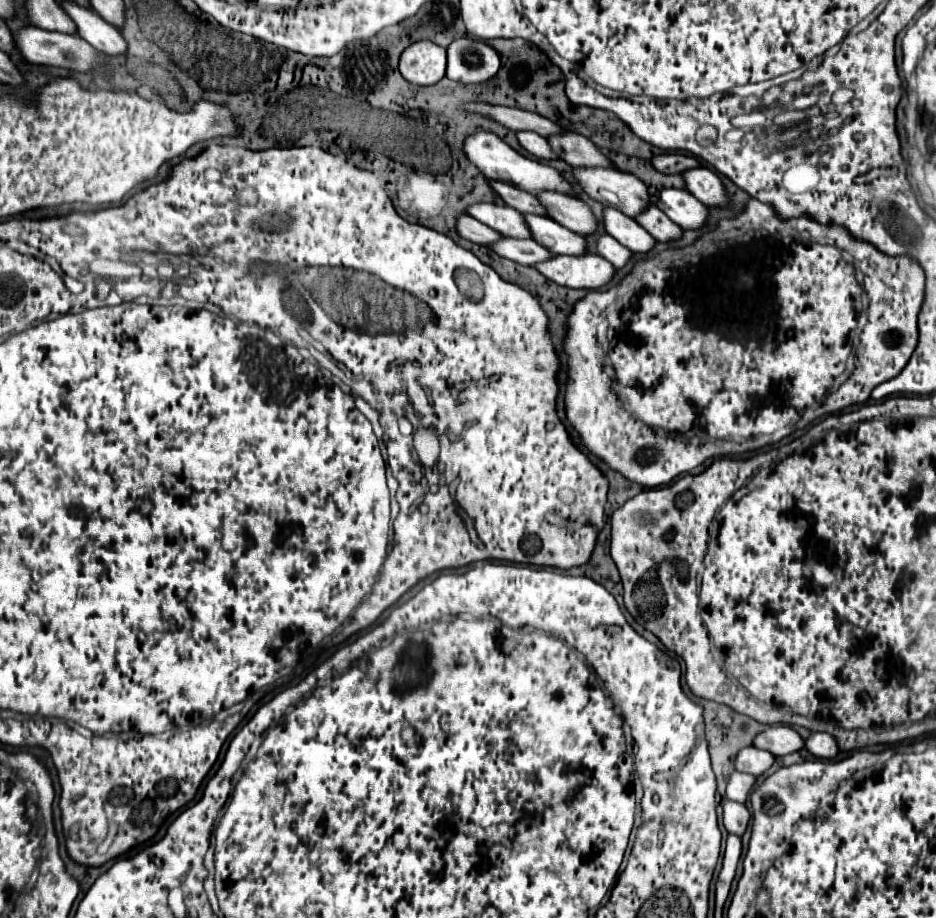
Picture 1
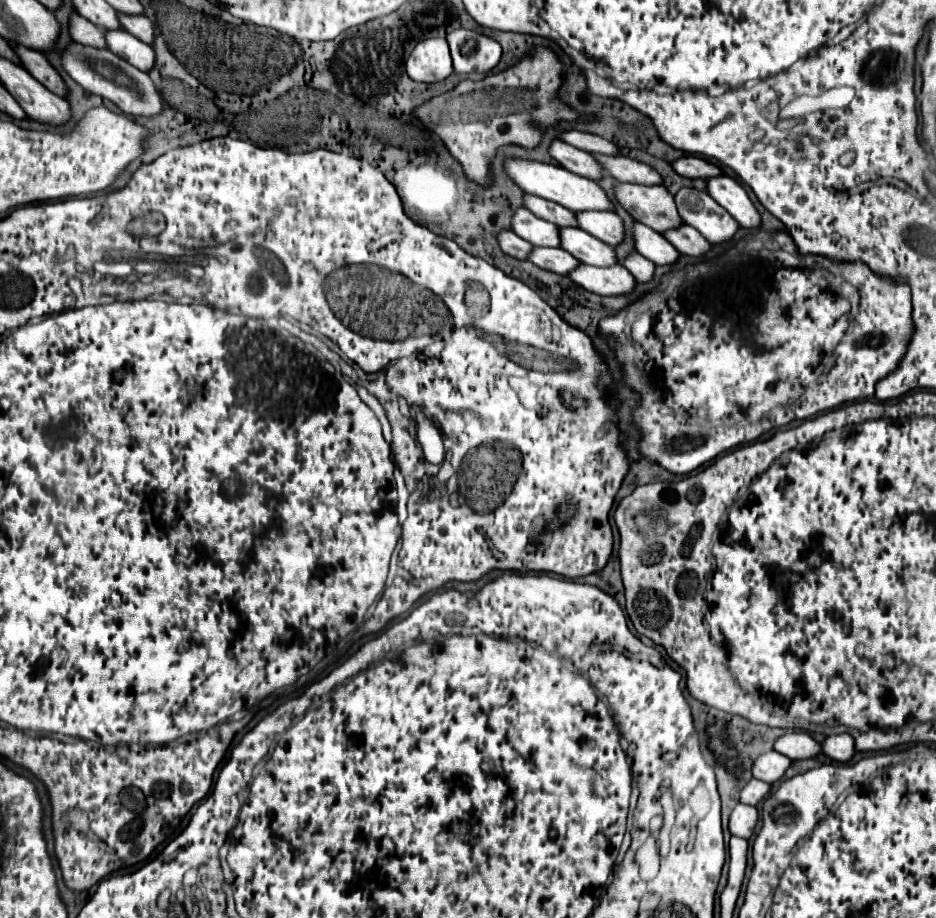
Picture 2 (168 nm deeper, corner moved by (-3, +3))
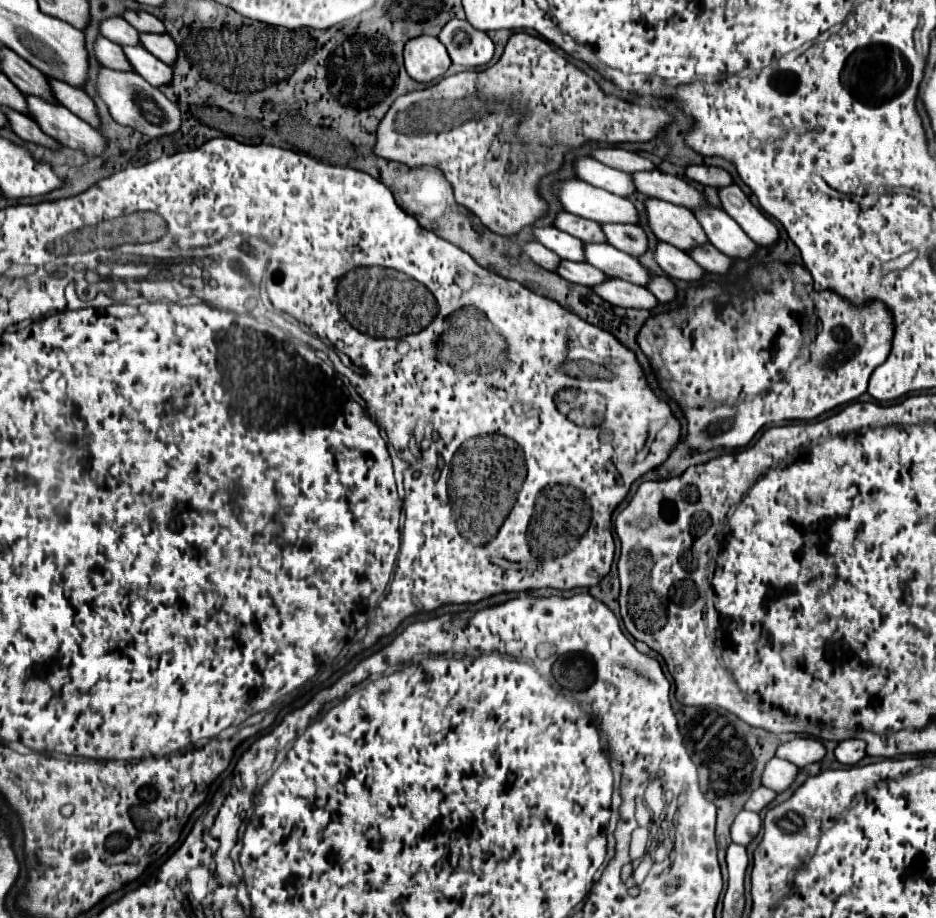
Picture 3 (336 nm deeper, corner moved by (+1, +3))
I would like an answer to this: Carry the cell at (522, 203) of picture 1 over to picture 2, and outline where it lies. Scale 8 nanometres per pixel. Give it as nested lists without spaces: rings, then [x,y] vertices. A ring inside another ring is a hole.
[[[524,195],[524,203],[536,217],[540,217],[544,221],[550,221],[558,227],[578,227],[576,215],[558,203],[546,201],[536,195]]]

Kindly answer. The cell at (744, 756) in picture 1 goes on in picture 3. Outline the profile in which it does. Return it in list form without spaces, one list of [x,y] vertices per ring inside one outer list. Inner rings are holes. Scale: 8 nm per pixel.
[[[772,757],[762,771],[762,785],[776,793],[786,791],[790,787],[790,783],[794,781],[796,773],[798,773],[798,767],[794,763]]]

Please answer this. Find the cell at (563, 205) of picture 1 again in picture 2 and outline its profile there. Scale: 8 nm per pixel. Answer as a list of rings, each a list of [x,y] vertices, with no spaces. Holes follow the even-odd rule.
[[[584,211],[576,213],[580,229],[598,237],[608,245],[620,245],[624,241],[624,223],[612,211]]]

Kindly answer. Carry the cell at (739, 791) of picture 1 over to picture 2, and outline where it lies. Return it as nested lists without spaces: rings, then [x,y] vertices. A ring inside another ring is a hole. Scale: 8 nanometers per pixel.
[[[752,779],[740,793],[740,801],[746,805],[758,805],[770,793],[770,785],[758,779]]]

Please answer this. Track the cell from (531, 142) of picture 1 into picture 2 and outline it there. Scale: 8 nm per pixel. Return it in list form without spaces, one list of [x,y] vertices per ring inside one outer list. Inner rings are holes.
[[[554,141],[550,147],[550,155],[568,171],[576,175],[584,175],[586,179],[600,181],[606,173],[600,169],[600,163],[586,151],[580,151],[564,141]]]

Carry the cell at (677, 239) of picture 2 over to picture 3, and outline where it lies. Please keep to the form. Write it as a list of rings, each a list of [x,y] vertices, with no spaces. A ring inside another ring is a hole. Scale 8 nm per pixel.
[[[704,243],[698,247],[692,247],[688,251],[688,255],[706,271],[710,273],[726,273],[730,269],[730,257],[726,257],[724,253],[720,253],[712,243]]]

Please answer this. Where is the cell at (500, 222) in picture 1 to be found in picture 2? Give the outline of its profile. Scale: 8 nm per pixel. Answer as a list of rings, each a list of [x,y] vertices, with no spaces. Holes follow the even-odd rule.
[[[524,207],[514,213],[514,217],[512,217],[512,231],[514,231],[516,235],[520,235],[522,239],[530,241],[530,243],[536,245],[536,247],[560,247],[560,229],[558,229],[556,225],[544,221],[544,219],[538,219],[536,215],[532,215],[532,213],[530,213],[528,209],[524,209]]]

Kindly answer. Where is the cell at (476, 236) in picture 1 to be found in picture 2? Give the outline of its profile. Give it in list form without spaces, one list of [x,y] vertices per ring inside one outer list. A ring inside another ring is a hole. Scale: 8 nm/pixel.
[[[502,231],[498,235],[498,241],[500,241],[502,251],[516,259],[528,259],[528,253],[532,253],[532,249],[534,249],[534,245],[530,245],[528,241],[518,237],[514,231]]]

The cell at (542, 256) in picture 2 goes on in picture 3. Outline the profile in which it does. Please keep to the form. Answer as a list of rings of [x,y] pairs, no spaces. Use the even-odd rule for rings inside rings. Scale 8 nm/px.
[[[562,259],[556,267],[556,273],[570,283],[578,283],[578,285],[586,285],[586,287],[592,287],[592,285],[604,281],[604,275],[596,267],[592,267],[584,261],[578,263],[578,261]]]

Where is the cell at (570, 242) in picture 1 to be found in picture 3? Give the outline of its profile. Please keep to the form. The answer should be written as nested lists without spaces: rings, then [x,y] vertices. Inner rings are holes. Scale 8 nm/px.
[[[584,243],[584,257],[590,265],[610,277],[620,277],[636,285],[644,285],[644,281],[648,281],[650,271],[644,269],[636,257],[630,257],[608,243]]]

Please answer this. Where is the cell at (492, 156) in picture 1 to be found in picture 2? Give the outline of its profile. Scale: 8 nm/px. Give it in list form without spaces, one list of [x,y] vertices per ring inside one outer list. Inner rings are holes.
[[[510,159],[510,161],[506,161],[506,171],[526,193],[554,201],[574,213],[578,213],[578,211],[614,211],[614,203],[608,199],[608,195],[596,181],[590,181],[576,173],[570,173],[568,169],[564,169],[560,165]]]

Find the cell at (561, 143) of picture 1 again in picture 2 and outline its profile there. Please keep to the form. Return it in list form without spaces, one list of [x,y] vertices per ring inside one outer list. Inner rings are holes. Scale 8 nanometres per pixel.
[[[594,155],[602,167],[616,177],[620,183],[634,183],[634,185],[664,185],[660,173],[640,161],[634,161],[630,157],[606,157],[606,155]]]

